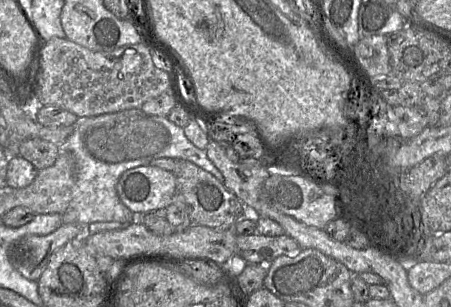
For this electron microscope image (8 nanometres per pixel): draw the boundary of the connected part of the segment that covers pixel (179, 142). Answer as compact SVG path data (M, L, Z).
M129 109L97 116L80 117L73 132L61 149L68 149L76 161L76 180L67 210L61 214L62 222L88 225L95 222L136 221L134 215L119 199L116 185L121 175L132 168L150 165L152 160L173 158L190 161L215 176L223 185L224 177L210 161L206 151L197 148L186 137L184 129L168 117L147 115L142 109Z

